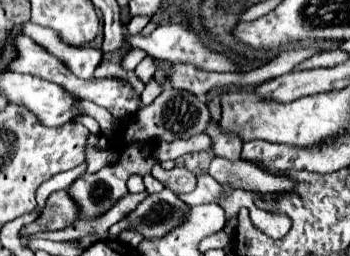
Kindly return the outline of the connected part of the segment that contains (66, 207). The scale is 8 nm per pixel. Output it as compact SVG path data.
M54 191L48 201L46 201L46 207L44 211L38 215L38 219L30 225L24 225L22 231L20 231L20 237L26 237L26 235L34 235L34 233L40 233L40 231L56 231L56 229L64 229L68 225L74 223L74 217L78 215L76 213L76 205L74 201L70 199L70 195L66 191Z

